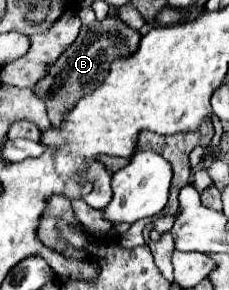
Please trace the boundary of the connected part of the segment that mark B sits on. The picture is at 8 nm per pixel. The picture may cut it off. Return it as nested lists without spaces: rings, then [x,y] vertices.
[[[107,16],[101,22],[97,20],[89,26],[81,26],[75,42],[57,58],[55,64],[47,68],[47,76],[41,78],[33,88],[35,94],[47,106],[47,116],[51,126],[61,126],[65,114],[79,102],[81,94],[93,92],[97,86],[101,86],[101,82],[105,80],[105,74],[109,74],[109,66],[117,58],[127,58],[135,54],[139,40],[141,40],[141,34],[137,30],[129,28],[125,22],[113,16]]]

